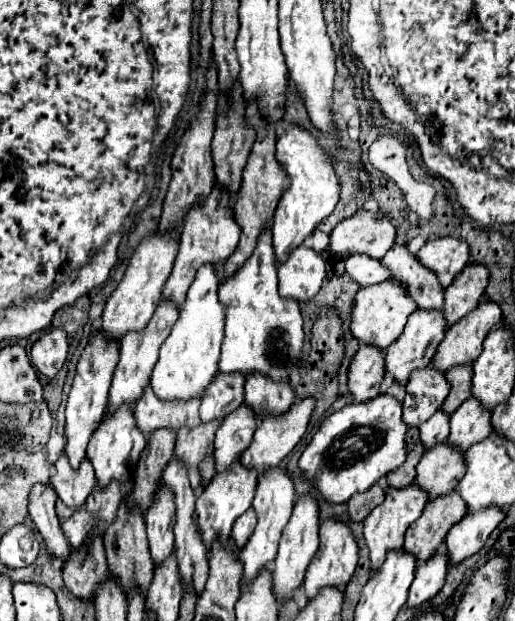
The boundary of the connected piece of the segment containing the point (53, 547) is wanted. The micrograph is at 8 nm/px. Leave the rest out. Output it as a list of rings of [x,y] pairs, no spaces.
[[[36,484],[34,492],[30,492],[30,516],[34,520],[36,530],[42,534],[50,554],[56,554],[58,558],[66,558],[66,554],[70,552],[70,544],[64,538],[62,530],[60,530],[60,522],[54,510],[54,502],[56,502],[56,492],[44,484]]]

